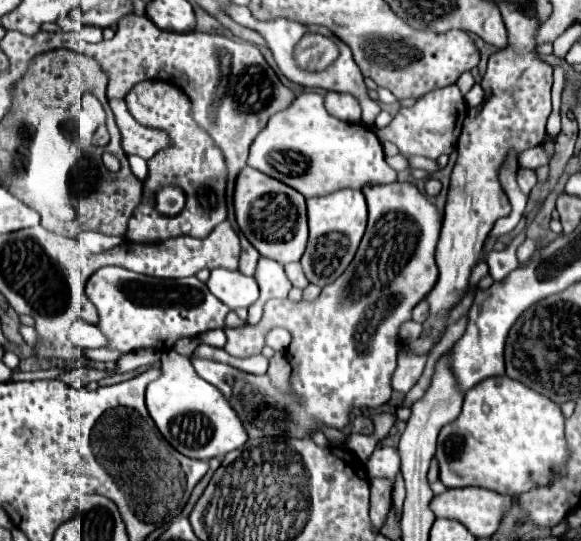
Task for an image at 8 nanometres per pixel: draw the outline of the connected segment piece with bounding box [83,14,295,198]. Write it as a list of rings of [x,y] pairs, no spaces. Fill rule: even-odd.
[[[127,14],[117,22],[117,32],[113,40],[103,40],[99,44],[87,44],[83,46],[83,54],[93,58],[101,70],[109,76],[107,86],[107,98],[125,98],[127,88],[131,88],[135,82],[141,80],[163,80],[187,94],[191,102],[191,114],[199,128],[203,128],[217,148],[221,150],[225,162],[227,162],[227,198],[233,190],[233,182],[239,174],[239,170],[247,164],[247,152],[255,136],[265,128],[267,120],[285,110],[291,100],[295,98],[289,88],[281,84],[277,74],[271,70],[271,66],[265,62],[263,54],[255,44],[249,42],[233,42],[225,36],[217,34],[201,34],[201,32],[167,32],[157,28],[153,22],[149,22],[147,16]]]

